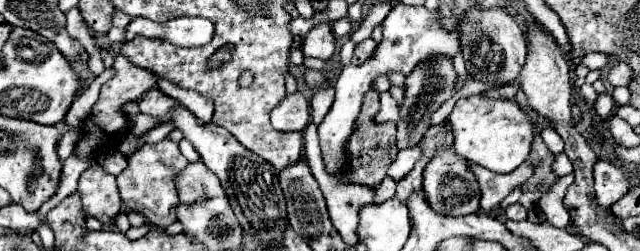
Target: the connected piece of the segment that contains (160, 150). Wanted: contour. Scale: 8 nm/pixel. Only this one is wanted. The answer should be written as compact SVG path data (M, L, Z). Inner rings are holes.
M164 140L158 144L142 144L134 154L128 156L128 166L116 176L118 192L122 200L130 200L130 210L144 216L158 216L162 226L176 222L178 190L176 176L188 166L188 160L178 150L178 144ZM170 218L170 220L168 220Z

